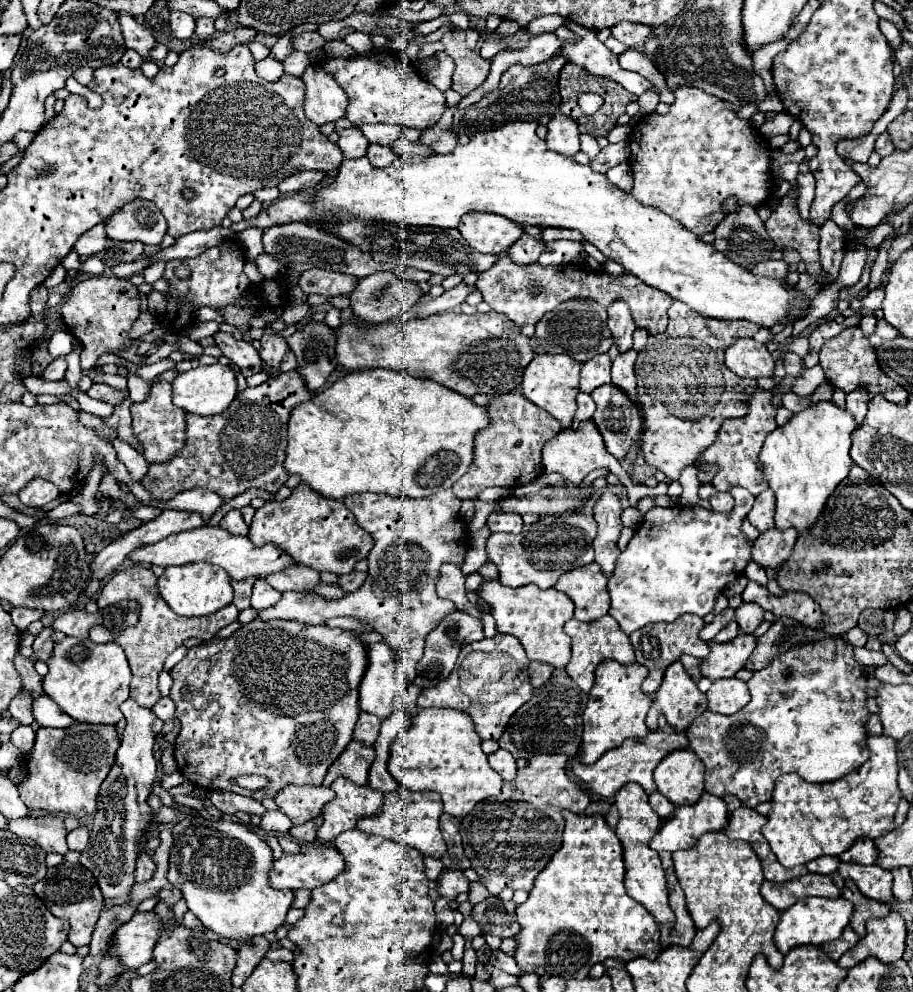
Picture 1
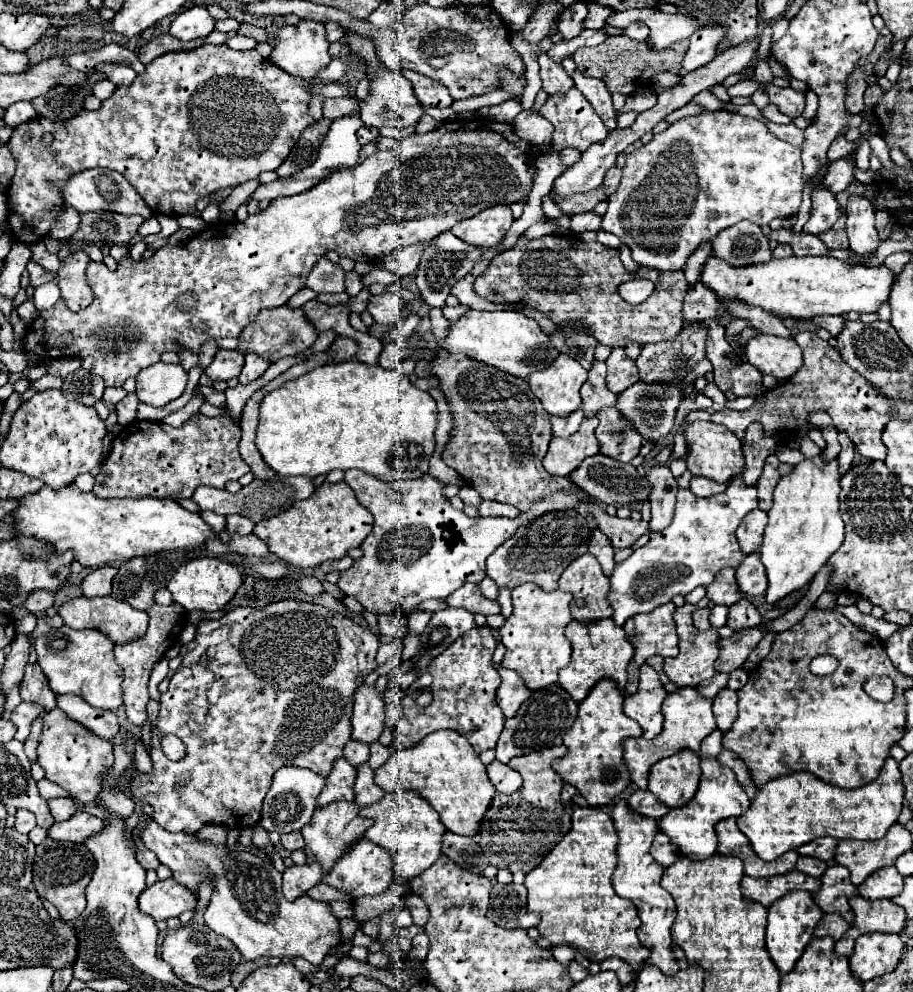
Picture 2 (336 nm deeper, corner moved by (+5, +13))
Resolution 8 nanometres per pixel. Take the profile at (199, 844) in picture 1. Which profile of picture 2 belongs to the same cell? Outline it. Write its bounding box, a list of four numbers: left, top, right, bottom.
[141,821,341,965]

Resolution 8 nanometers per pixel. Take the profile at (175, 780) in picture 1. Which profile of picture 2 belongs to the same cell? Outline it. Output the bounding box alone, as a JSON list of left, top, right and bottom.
[148,658,168,703]

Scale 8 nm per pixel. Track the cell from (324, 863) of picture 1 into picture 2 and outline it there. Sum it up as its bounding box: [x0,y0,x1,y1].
[283,865,323,901]

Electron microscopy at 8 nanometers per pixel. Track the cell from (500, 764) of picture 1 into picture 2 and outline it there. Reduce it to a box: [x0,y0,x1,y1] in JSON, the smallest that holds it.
[487,761,521,795]

